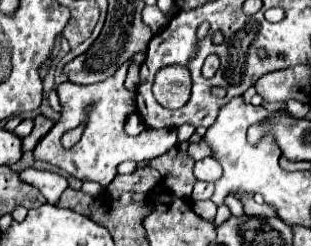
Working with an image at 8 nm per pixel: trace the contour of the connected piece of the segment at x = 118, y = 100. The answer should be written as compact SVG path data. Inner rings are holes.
M131 62L123 64L111 78L97 82L97 84L89 84L89 86L79 86L73 82L59 84L57 94L63 106L61 120L37 144L35 158L49 162L79 180L93 180L93 182L99 182L103 188L107 188L117 176L117 166L123 160L143 162L143 160L151 160L169 152L177 144L177 128L161 128L161 130L147 128L145 138L125 134L123 124L127 116L135 110L135 92L123 86L129 64ZM77 126L83 126L81 140L71 148L63 148L61 136Z

